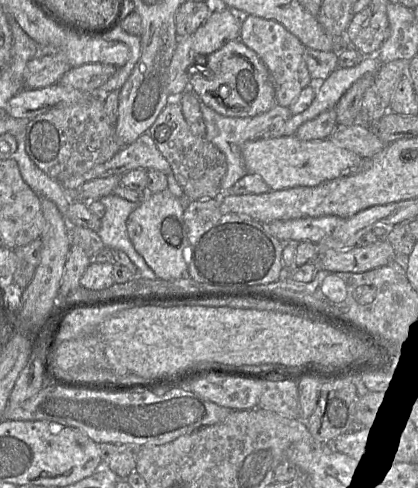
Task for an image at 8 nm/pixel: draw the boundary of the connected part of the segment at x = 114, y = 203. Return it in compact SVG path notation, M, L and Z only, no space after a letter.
M114 194L103 196L99 201L105 206L106 210L101 218L101 227L97 232L104 247L126 253L137 267L139 277L150 280L156 279L154 271L135 250L127 232L127 219L137 208L138 203L130 202Z

